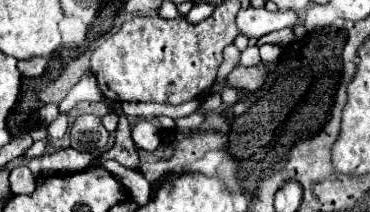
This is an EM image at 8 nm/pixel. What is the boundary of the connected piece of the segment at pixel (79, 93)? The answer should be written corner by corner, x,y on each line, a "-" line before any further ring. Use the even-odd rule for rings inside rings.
93,76
89,78
81,78
81,82
69,92
69,96
65,100
61,100
59,104
59,112
69,112
77,102
81,100
89,100
89,102
97,102
97,100
103,100
103,94
101,90
97,88
97,82

